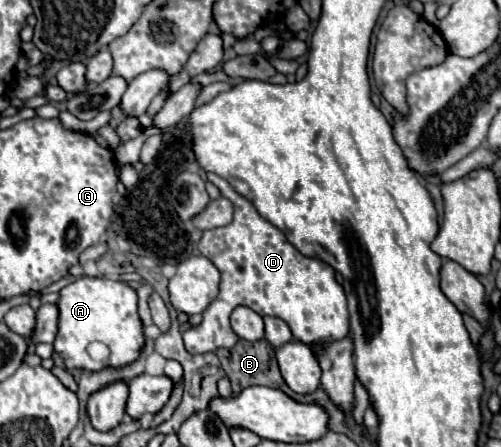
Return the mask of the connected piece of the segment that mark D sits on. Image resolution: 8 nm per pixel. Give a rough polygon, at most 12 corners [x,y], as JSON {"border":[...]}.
{"border":[[226,179],[234,219],[198,251],[222,273],[198,355],[233,347],[230,313],[284,319],[306,345],[348,335],[346,295]]}

